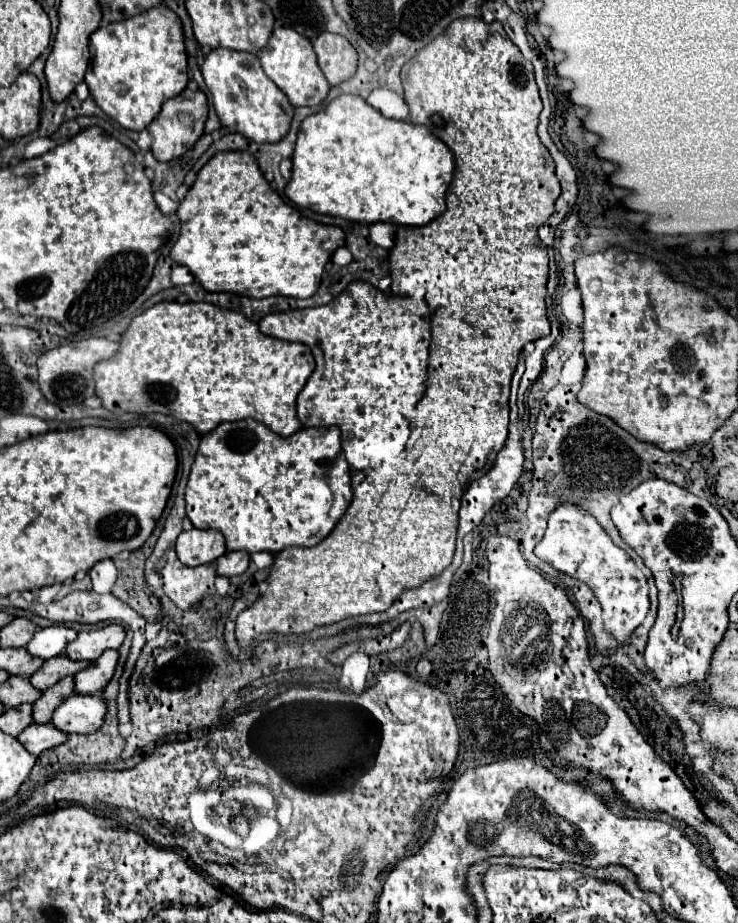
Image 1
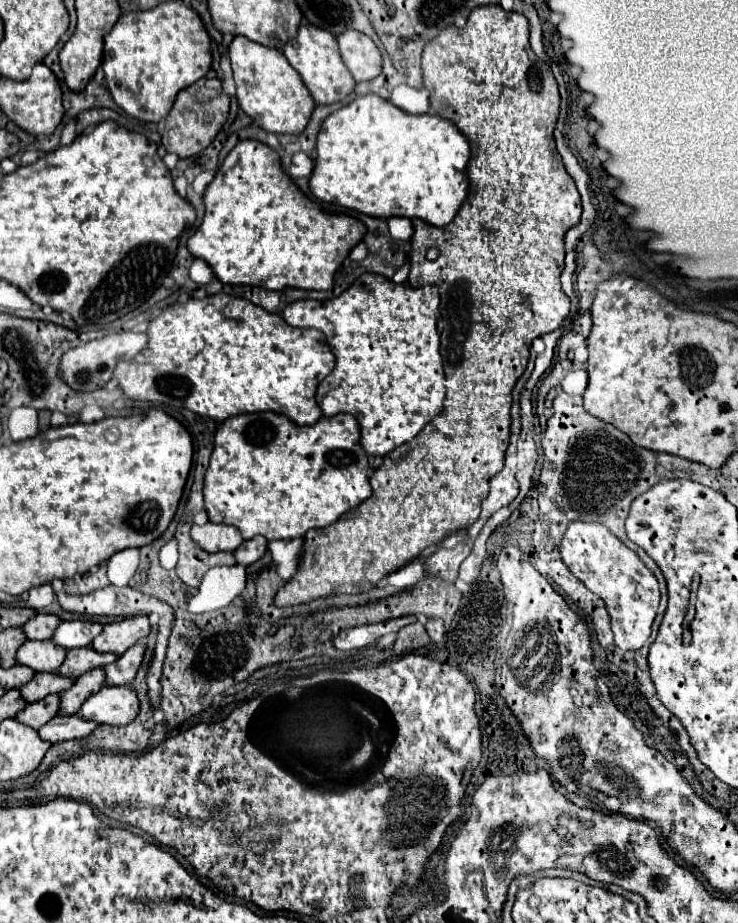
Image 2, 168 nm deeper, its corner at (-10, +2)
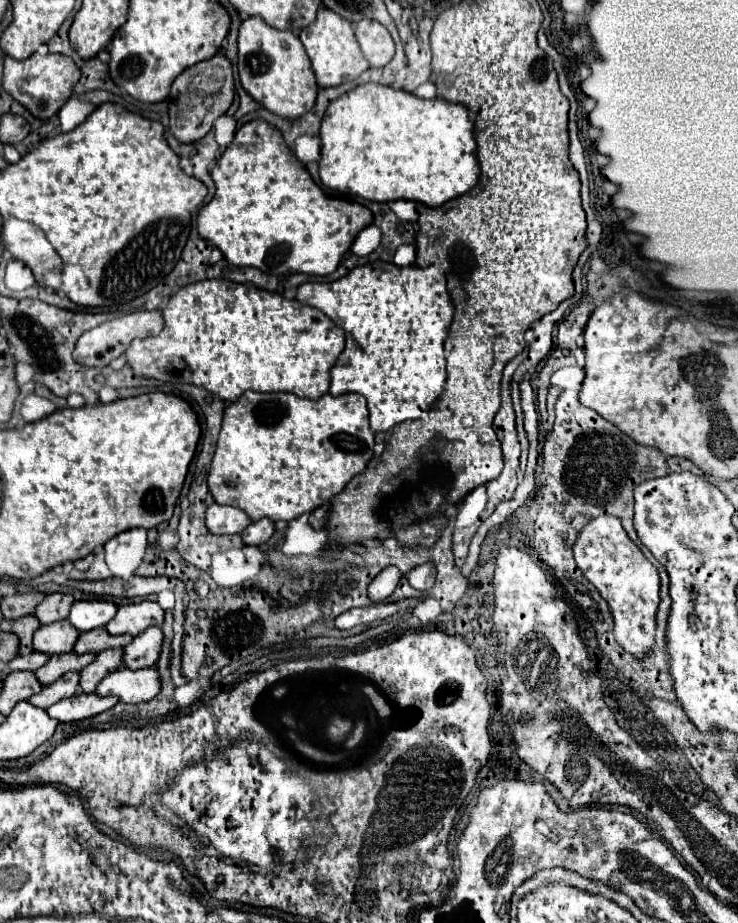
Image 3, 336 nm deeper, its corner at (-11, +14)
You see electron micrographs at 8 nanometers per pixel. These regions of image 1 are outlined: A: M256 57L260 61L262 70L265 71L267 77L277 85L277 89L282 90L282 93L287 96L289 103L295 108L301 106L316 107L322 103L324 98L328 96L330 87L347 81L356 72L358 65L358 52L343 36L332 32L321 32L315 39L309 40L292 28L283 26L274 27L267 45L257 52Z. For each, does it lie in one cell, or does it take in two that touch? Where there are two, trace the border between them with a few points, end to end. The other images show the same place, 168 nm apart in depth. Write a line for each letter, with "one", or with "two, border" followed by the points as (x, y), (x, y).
A: two, border (310, 40), (318, 68), (330, 86)

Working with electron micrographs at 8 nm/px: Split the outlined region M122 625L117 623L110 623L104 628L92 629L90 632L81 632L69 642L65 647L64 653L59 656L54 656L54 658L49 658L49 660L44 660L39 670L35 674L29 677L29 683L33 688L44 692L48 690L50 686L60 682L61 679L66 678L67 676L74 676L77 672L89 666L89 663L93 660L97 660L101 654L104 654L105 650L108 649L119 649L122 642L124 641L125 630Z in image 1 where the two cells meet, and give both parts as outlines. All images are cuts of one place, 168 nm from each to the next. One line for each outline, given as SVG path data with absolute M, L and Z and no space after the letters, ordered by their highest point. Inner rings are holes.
M110 623L104 628L81 632L65 647L64 656L73 661L97 660L108 649L119 649L124 641L125 630L122 625Z
M59 655L49 660L44 660L39 670L29 677L29 683L33 688L44 692L50 686L60 682L67 676L74 676L77 672L89 666L89 661L73 661L67 656Z

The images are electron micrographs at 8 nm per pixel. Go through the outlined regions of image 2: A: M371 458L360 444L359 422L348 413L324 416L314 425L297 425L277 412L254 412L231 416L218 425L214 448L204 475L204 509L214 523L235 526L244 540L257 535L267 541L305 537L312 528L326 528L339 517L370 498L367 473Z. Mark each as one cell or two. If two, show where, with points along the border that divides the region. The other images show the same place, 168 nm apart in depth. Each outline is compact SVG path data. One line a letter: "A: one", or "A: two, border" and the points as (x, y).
A: one

